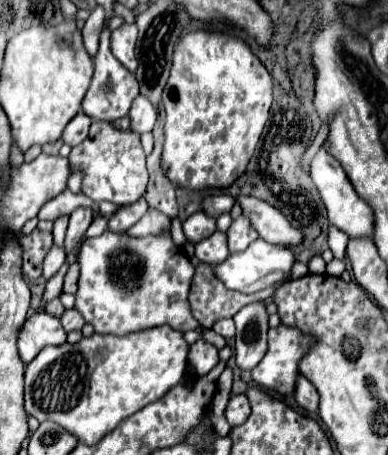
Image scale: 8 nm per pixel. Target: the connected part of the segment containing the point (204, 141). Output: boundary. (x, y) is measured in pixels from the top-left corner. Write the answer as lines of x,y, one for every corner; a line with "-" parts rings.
192,29
174,47
162,103
166,111
162,167
168,179
186,189
228,187
242,175
260,141
272,103
272,79
234,31

